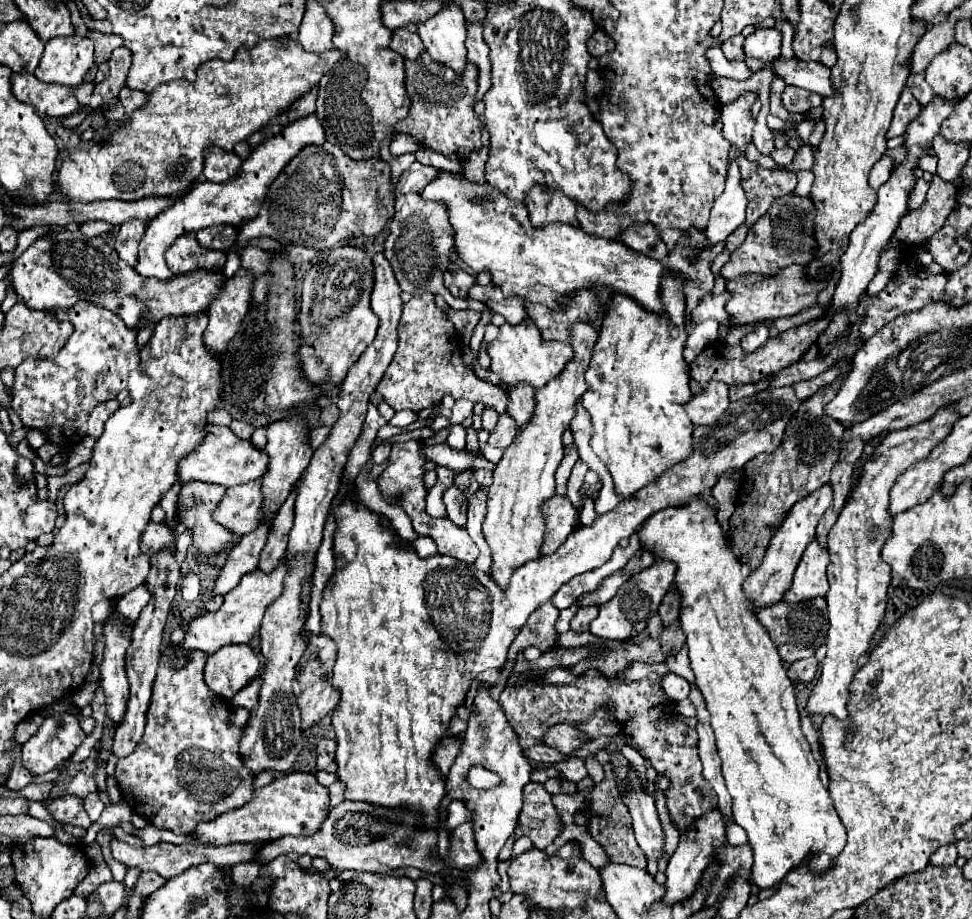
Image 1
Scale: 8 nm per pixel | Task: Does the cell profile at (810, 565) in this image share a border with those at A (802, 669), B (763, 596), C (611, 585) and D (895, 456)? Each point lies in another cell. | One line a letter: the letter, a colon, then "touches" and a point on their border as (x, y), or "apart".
A: apart
B: touches (797, 564)
C: apart
D: touches (826, 570)

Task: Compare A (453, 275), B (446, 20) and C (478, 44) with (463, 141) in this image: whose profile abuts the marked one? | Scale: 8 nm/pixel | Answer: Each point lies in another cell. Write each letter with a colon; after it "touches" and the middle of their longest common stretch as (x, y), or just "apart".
A: apart
B: touches (446, 65)
C: touches (477, 78)

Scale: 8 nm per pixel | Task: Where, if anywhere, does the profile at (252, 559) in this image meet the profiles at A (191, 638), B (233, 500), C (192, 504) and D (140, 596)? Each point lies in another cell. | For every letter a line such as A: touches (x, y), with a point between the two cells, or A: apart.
A: touches (240, 580)
B: touches (251, 530)
C: touches (233, 547)
D: apart

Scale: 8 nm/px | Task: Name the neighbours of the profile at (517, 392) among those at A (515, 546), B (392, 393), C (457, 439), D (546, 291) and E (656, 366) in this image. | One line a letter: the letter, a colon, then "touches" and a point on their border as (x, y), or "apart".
A: touches (533, 414)
B: touches (507, 402)
C: apart
D: apart
E: apart

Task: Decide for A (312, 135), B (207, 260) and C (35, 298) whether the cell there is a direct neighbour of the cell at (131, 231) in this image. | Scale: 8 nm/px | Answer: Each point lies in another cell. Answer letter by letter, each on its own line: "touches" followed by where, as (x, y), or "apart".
A: touches (138, 244)
B: apart
C: touches (121, 258)

